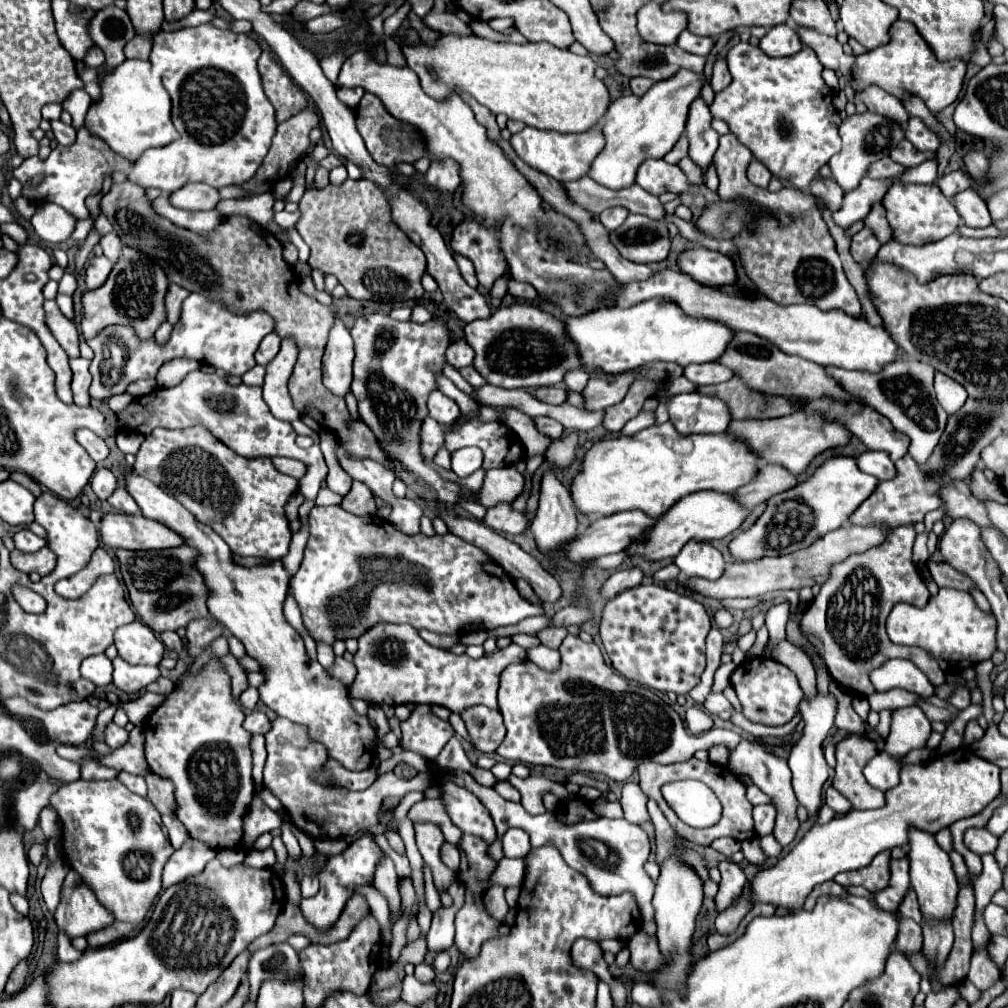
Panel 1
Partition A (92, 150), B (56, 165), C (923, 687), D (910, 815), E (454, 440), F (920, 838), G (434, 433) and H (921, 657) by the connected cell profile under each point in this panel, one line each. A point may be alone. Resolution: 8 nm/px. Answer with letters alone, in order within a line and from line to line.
A B
C
D
E
F
G
H

